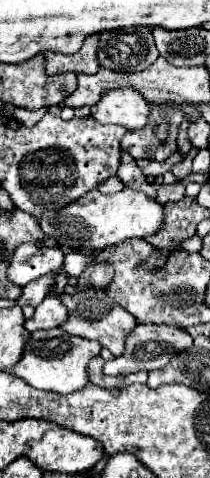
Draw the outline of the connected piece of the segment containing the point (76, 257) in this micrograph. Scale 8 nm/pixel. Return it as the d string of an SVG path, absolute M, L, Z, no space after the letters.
M72 252L65 255L63 264L70 277L79 277L85 268L92 264L92 260L88 256Z

